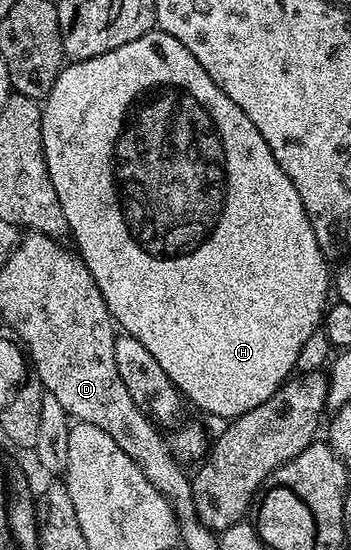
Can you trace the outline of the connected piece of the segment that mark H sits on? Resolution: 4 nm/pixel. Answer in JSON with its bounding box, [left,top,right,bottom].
[40,28,330,420]

